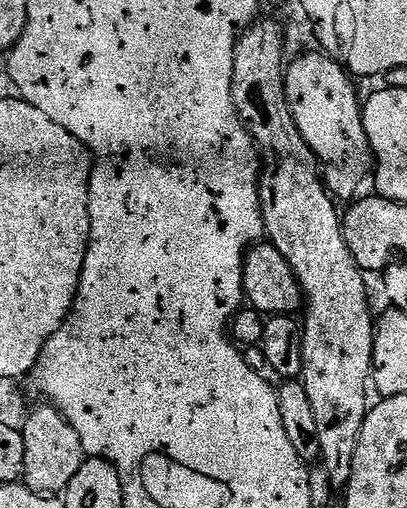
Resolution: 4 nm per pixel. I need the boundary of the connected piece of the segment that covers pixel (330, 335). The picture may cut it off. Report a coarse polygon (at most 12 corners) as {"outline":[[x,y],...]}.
{"outline":[[286,35],[234,50],[265,238],[304,296],[320,465],[352,477],[374,370],[367,276],[286,100]]}

